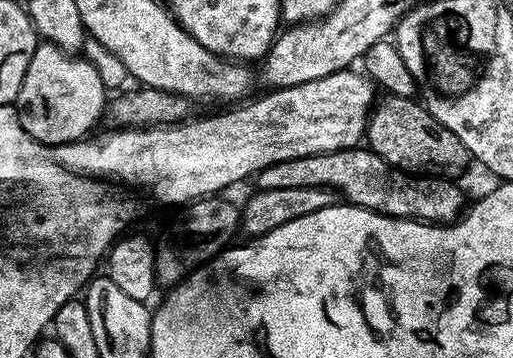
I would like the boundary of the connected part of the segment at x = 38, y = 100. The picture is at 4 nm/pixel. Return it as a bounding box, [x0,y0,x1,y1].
[18,45,106,143]

